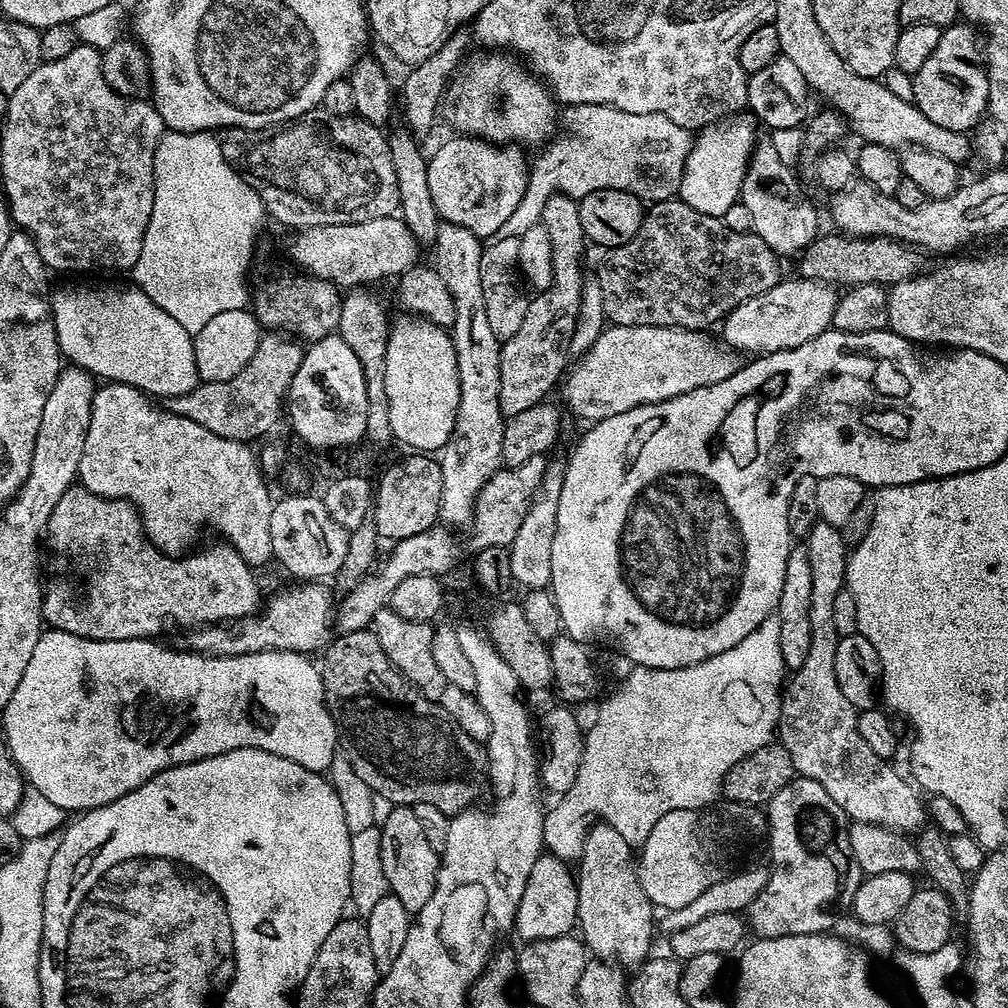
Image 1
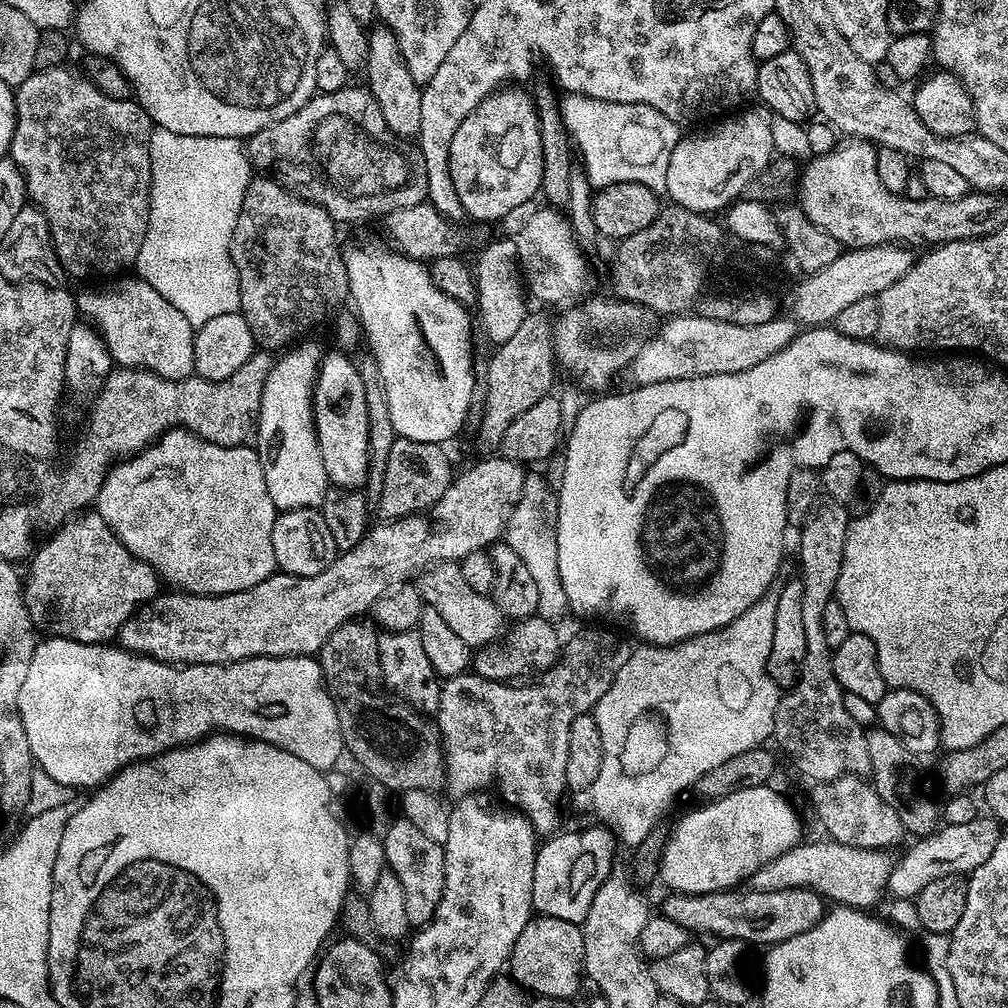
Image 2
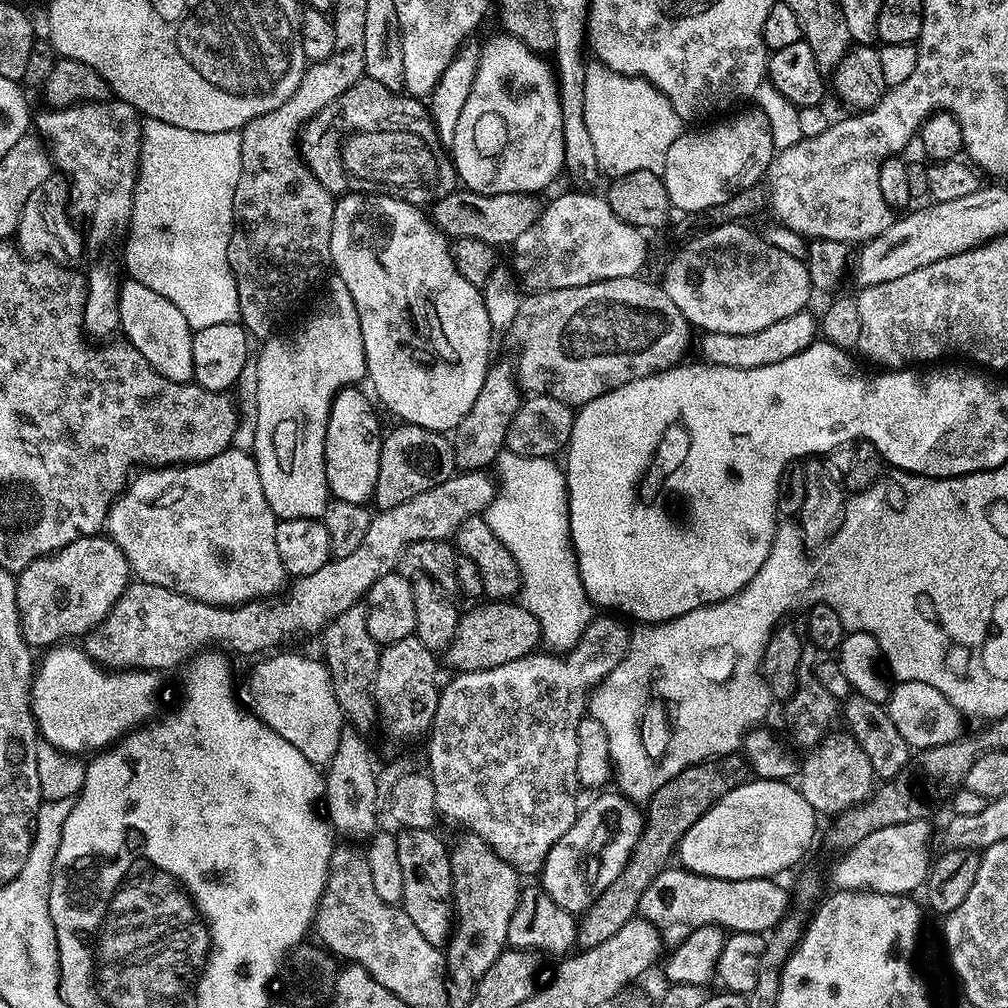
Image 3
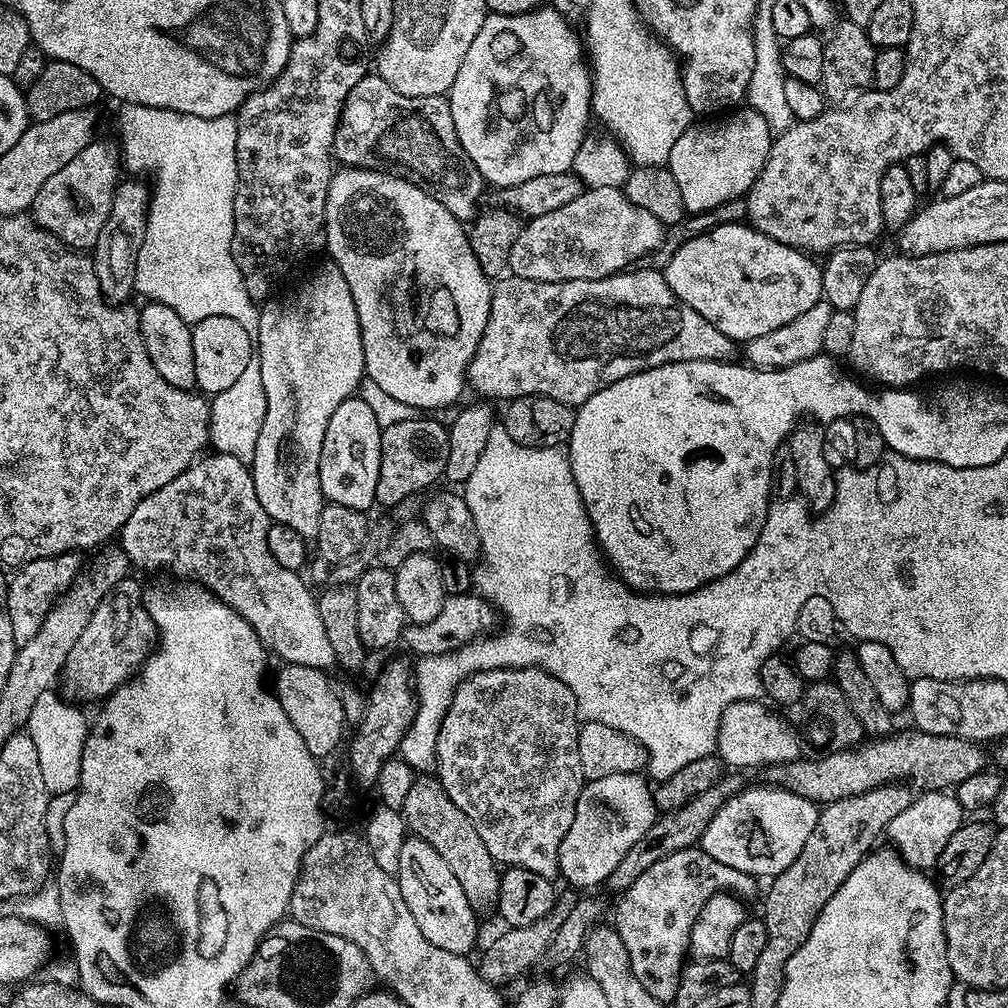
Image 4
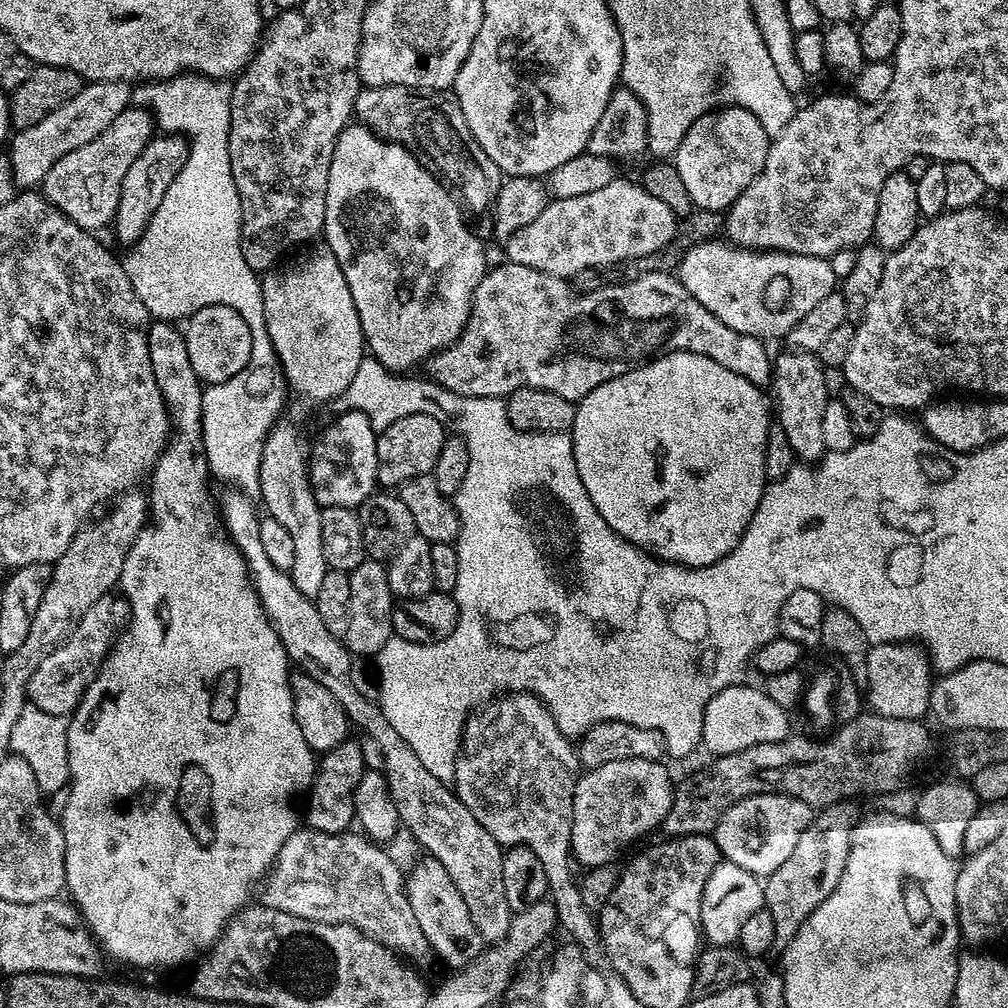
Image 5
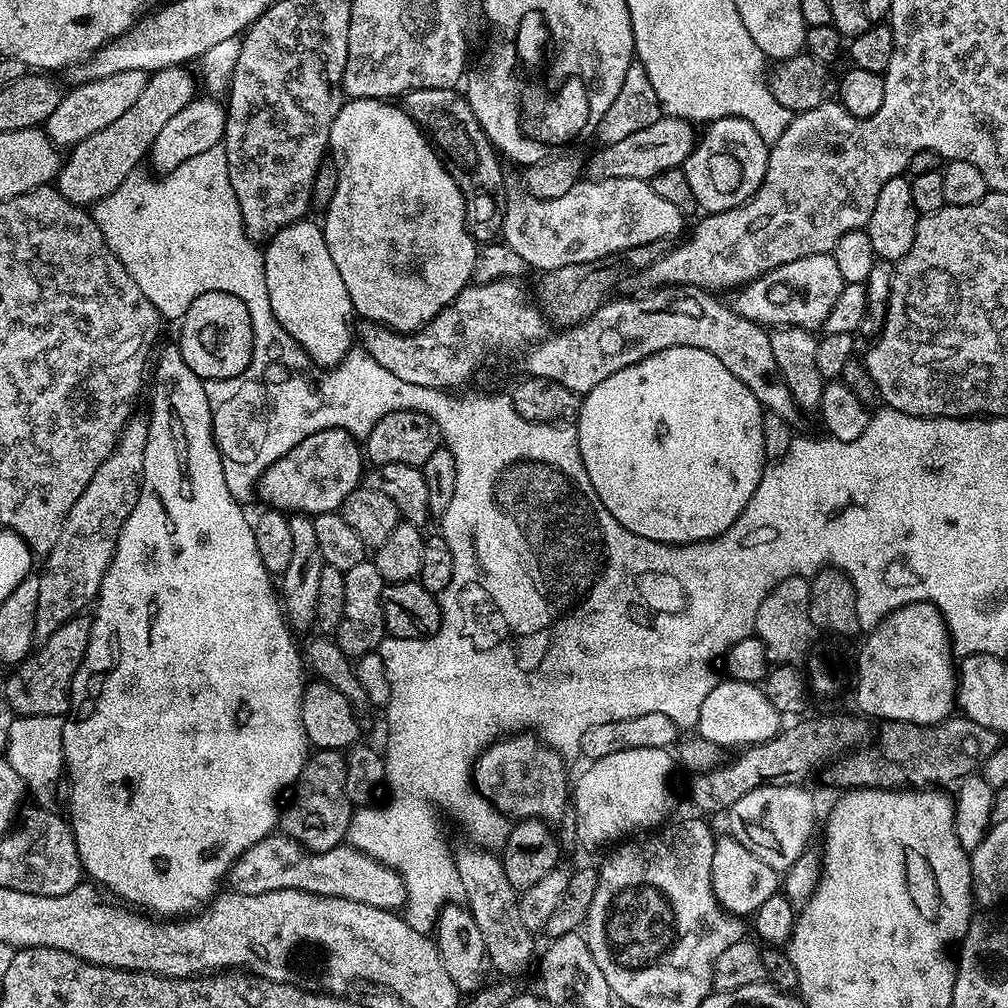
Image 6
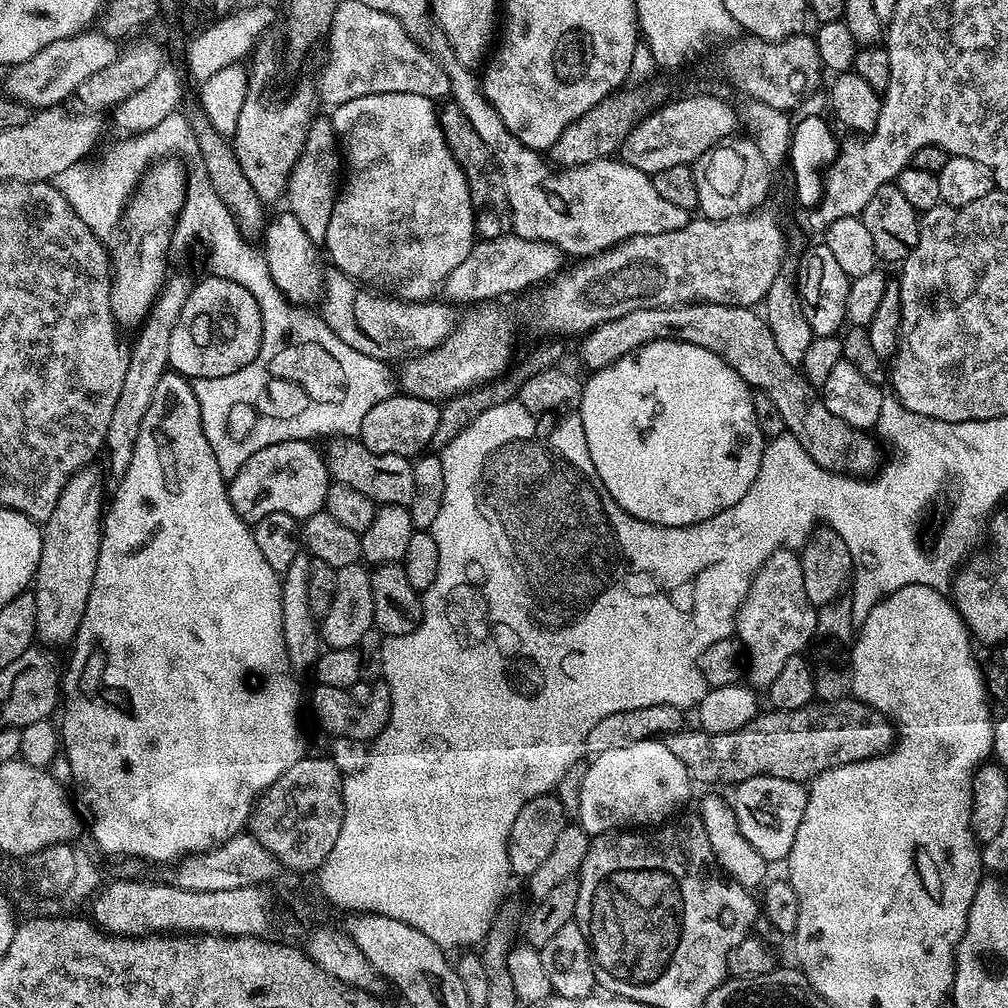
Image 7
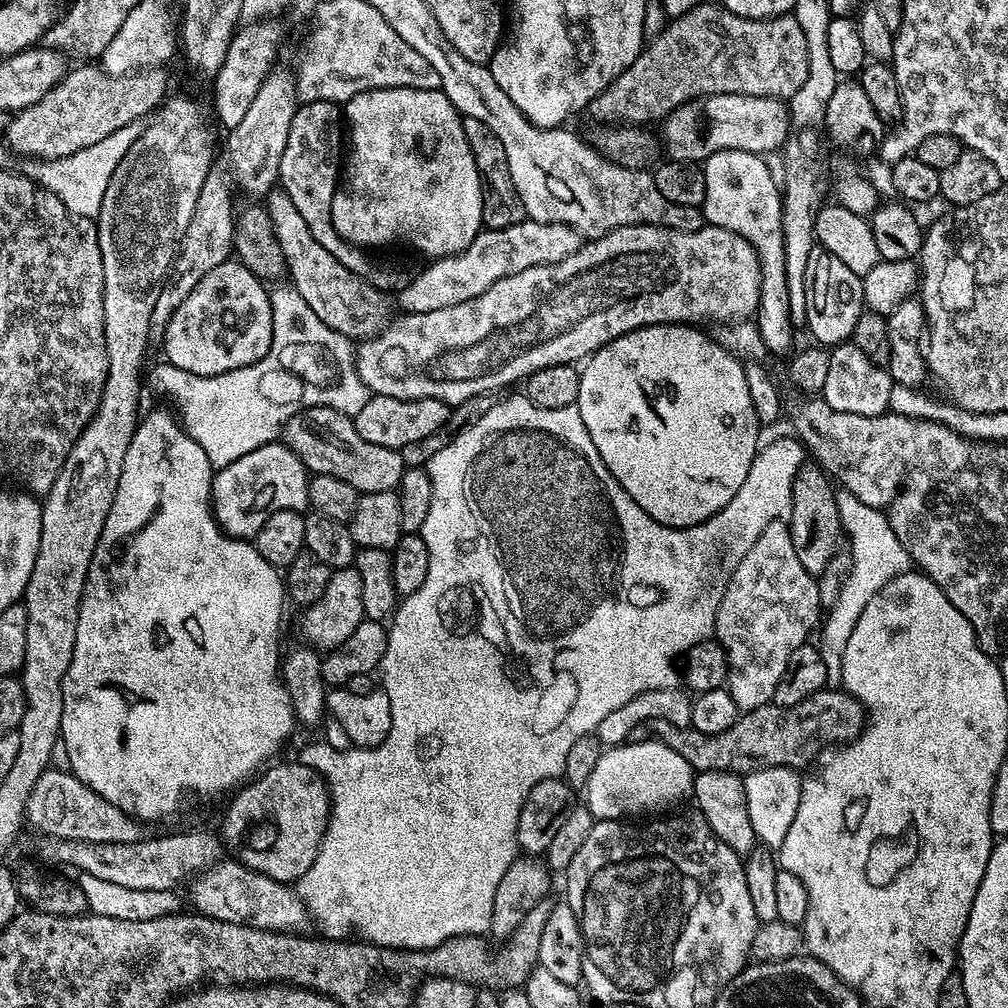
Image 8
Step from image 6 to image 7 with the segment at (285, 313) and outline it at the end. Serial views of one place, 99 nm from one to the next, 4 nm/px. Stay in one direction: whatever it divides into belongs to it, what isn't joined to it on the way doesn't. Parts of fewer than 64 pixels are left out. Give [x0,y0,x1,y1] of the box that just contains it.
[262,211,324,306]

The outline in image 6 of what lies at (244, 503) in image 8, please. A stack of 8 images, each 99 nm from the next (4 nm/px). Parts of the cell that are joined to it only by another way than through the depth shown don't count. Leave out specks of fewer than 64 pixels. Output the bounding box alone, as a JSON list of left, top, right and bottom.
[258,428,365,517]

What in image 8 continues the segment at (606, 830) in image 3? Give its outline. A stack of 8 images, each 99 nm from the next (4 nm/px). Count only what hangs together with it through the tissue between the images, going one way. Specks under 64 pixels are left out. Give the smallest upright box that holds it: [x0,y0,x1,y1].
[582,739,694,821]

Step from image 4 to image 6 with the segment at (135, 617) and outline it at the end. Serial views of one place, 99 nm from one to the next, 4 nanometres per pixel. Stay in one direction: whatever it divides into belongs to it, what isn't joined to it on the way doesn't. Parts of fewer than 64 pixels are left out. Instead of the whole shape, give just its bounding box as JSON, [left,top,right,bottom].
[4,614,92,717]

